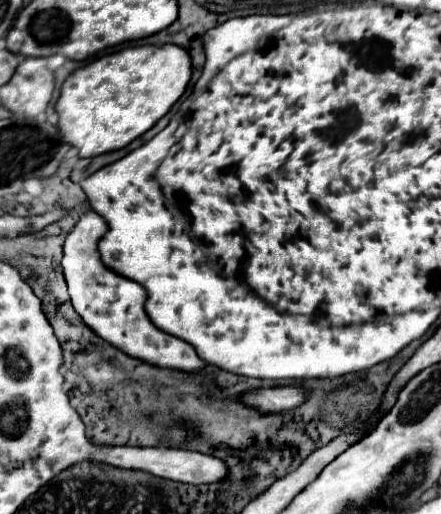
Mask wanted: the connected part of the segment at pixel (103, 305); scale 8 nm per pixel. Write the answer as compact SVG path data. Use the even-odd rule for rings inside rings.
M87 212L73 228L73 232L67 236L63 246L63 274L69 286L69 296L73 302L73 308L83 318L83 322L97 332L103 340L109 344L125 350L129 356L137 356L139 360L145 360L155 366L167 366L177 370L201 370L205 362L197 356L191 344L179 340L177 336L171 336L157 326L151 324L143 304L145 304L145 290L117 272L103 266L97 254L97 242L105 234L107 226L99 214Z

